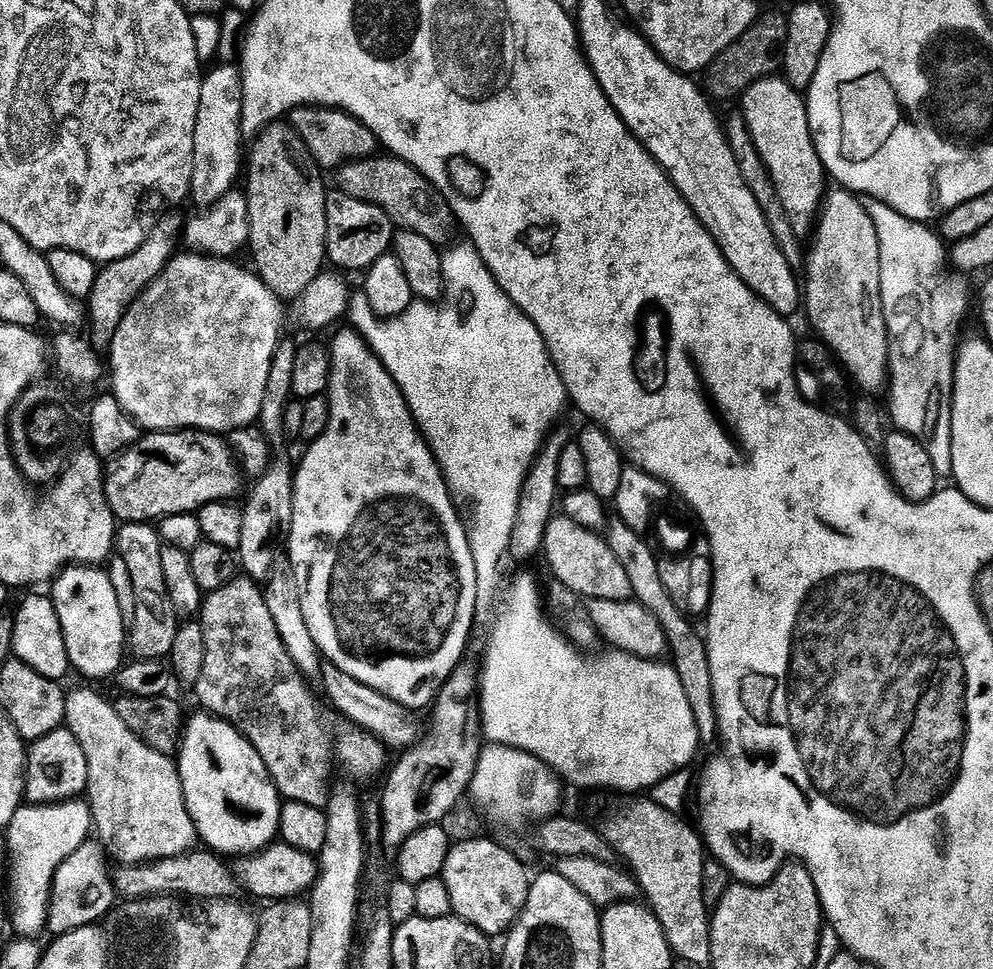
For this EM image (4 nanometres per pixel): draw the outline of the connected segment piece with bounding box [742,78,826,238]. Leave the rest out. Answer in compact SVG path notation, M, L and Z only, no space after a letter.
M762 79L756 84L750 85L744 91L742 115L746 126L750 130L750 138L754 140L754 146L774 182L776 199L782 202L782 206L790 218L793 234L801 238L808 238L813 235L814 225L819 217L826 195L826 187L824 188L826 173L824 164L816 153L816 141L812 139L812 128L808 125L808 106L805 97L797 89L793 88L787 79L776 79Z

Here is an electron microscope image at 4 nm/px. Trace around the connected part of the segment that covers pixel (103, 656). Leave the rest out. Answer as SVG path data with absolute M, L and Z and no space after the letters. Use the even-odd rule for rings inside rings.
M69 566L51 581L51 588L50 599L58 614L69 665L88 680L115 677L125 663L126 621L107 571L96 566Z

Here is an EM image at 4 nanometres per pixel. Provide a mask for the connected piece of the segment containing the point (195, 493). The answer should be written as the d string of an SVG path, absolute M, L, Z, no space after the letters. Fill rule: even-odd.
M199 430L149 431L115 457L104 478L104 496L117 521L129 524L156 522L165 516L199 513L202 506L231 501L240 492L242 469L227 439Z

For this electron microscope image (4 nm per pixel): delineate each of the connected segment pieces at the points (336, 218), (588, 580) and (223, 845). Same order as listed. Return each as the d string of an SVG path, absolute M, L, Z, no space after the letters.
M339 190L328 192L325 242L329 265L337 264L348 272L363 273L374 262L378 262L378 258L389 255L393 235L392 220L378 206L367 204L358 198L350 198Z
M553 515L545 528L542 556L548 559L555 579L565 585L577 597L589 596L589 601L617 600L631 601L633 594L630 580L618 562L613 545L608 545L600 535L591 529L583 528L574 523L569 516Z
M199 714L200 716L189 715L186 723L182 729L182 739L178 749L178 771L180 773L180 786L184 791L184 805L188 808L190 818L194 822L196 827L196 835L201 841L205 840L207 847L211 851L219 854L221 857L229 858L247 858L254 852L260 852L262 849L268 847L277 839L280 831L280 810L282 807L282 797L279 792L276 791L276 785L272 783L271 776L268 775L266 766L262 762L260 755L254 750L254 746L247 738L241 734L232 724L227 720L222 720L218 716L211 714Z

